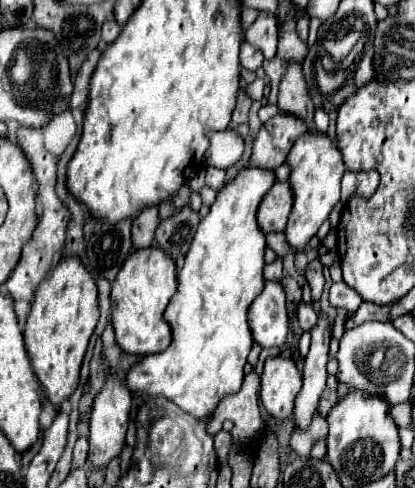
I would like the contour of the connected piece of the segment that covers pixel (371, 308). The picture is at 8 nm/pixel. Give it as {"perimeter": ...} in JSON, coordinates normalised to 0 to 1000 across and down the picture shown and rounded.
{"perimeter":[[[872,619],[872,627],[863,631],[863,639],[853,643],[853,652],[843,652],[843,656],[834,656],[829,660],[829,676],[843,676],[843,672],[853,672],[853,668],[863,668],[867,660],[887,660],[887,656],[920,656],[920,660],[930,660],[930,656],[940,656],[935,652],[935,643],[940,643],[940,627],[930,623],[930,627],[906,627],[906,623],[896,623],[896,619]]]}

